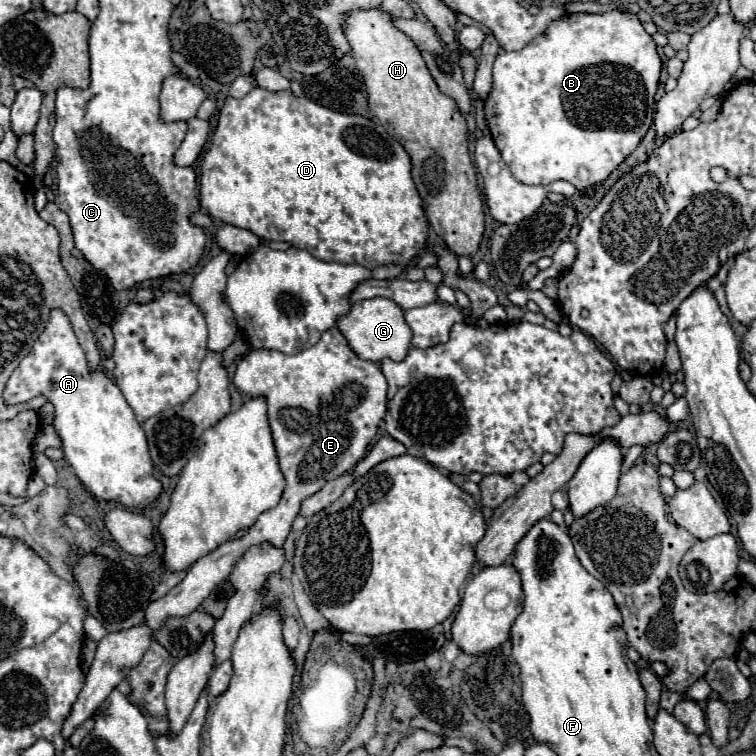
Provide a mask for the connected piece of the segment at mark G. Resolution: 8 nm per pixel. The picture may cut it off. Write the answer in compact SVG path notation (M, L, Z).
M375 297L375 299L353 303L351 313L339 319L337 329L347 337L349 347L365 361L373 361L373 363L381 363L383 359L403 361L411 349L413 335L411 329L407 327L403 309L387 297Z

